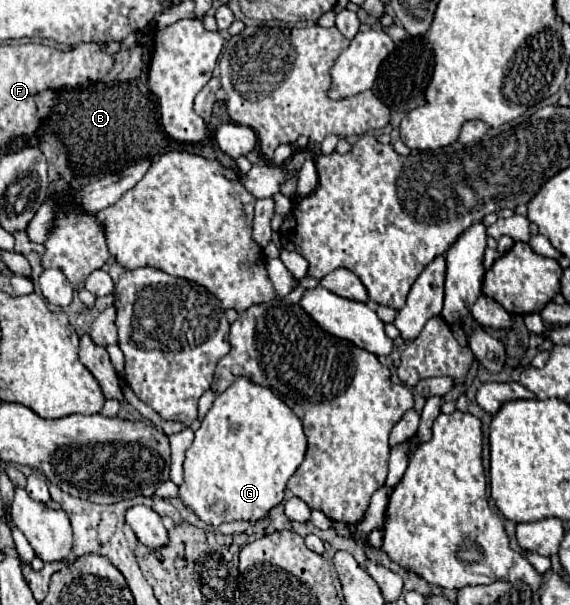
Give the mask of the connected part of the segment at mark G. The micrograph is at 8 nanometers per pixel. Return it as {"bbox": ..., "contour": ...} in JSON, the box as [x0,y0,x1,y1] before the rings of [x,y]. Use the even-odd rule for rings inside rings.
{"bbox":[179,376,307,524],"contour":[[[239,376],[225,392],[217,394],[213,406],[201,420],[195,440],[185,454],[183,470],[185,484],[179,488],[181,502],[191,508],[205,524],[223,524],[233,520],[261,520],[283,500],[285,484],[295,474],[305,458],[307,438],[301,420],[289,406],[269,388],[257,386],[245,376]]]}

